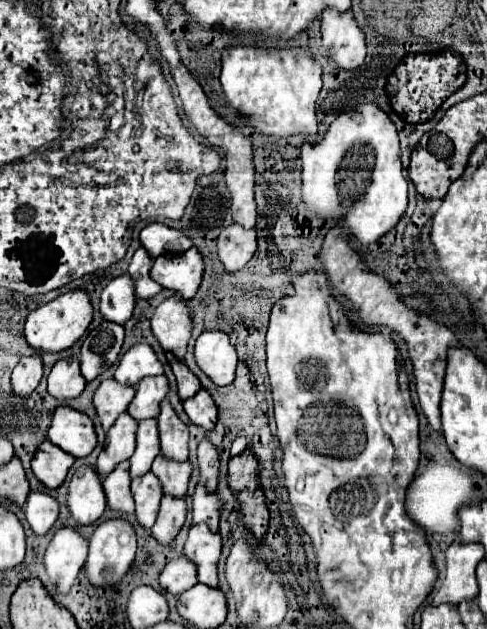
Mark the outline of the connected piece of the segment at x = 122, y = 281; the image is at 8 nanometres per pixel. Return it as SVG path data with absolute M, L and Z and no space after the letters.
M129 275L111 279L107 287L101 291L99 311L103 319L125 325L125 321L133 315L133 307L135 307L135 295Z

